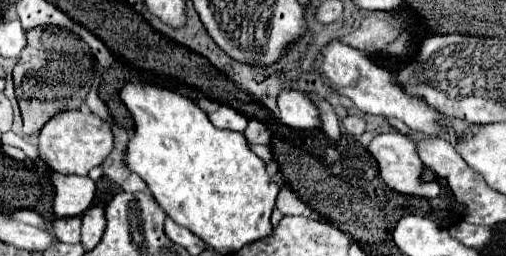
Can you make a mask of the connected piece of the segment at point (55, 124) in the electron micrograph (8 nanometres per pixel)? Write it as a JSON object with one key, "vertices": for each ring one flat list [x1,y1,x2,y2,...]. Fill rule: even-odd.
{"vertices":[[65,110,53,116,39,134,39,152,45,164,61,174,85,176,93,166,99,166,113,150,111,126,93,112]]}

